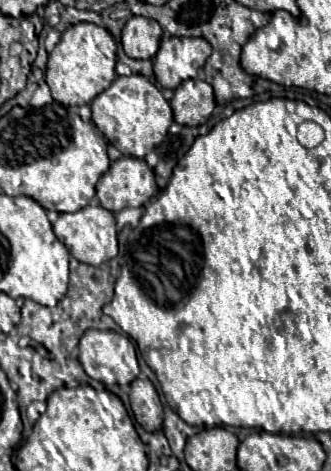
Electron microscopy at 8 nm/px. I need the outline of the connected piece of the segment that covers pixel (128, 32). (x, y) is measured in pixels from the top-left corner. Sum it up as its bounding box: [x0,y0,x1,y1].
[121,17,161,59]

